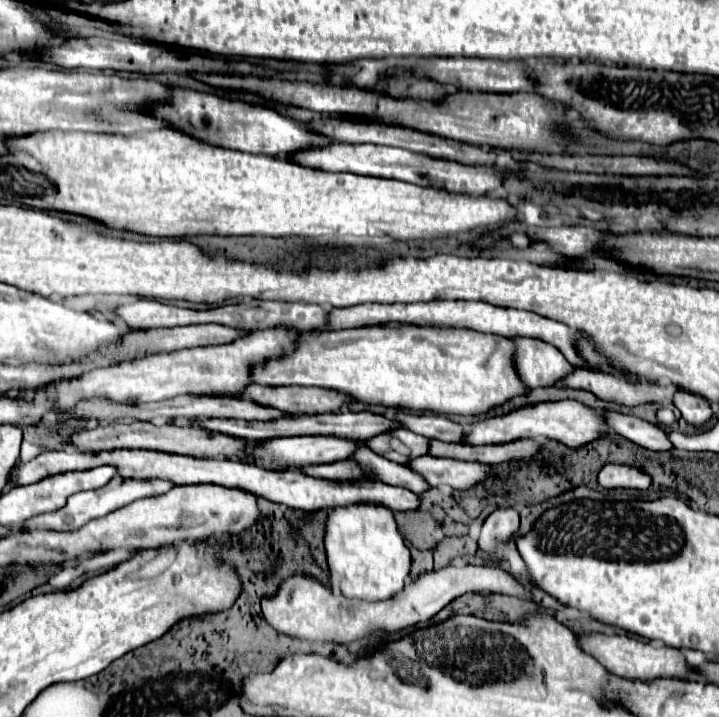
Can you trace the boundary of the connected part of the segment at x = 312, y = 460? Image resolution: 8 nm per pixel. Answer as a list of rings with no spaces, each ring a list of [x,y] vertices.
[[[306,435],[306,437],[280,437],[280,439],[268,439],[258,443],[250,453],[252,461],[262,465],[264,469],[272,471],[286,471],[294,467],[304,467],[304,465],[318,465],[318,463],[328,463],[328,461],[342,461],[348,459],[360,443],[344,437],[334,437],[334,435]]]

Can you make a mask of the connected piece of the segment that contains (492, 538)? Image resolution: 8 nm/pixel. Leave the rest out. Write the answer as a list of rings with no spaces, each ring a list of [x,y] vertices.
[[[498,507],[496,513],[490,513],[482,525],[480,533],[480,549],[494,551],[496,545],[506,543],[514,533],[518,533],[520,519],[516,507]]]

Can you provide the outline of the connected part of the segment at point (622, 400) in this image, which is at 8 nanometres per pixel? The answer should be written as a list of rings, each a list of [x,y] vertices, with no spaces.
[[[574,369],[564,381],[562,387],[572,387],[572,389],[586,389],[598,395],[600,399],[614,401],[620,405],[640,405],[640,403],[654,403],[664,397],[672,397],[678,387],[662,387],[658,383],[644,383],[644,381],[634,381],[626,379],[614,373],[602,373],[602,371],[592,371],[592,369]]]

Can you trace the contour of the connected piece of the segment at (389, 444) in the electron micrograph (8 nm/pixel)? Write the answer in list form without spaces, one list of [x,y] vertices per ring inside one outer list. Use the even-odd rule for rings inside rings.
[[[404,427],[376,435],[368,439],[366,443],[374,453],[386,457],[388,461],[400,463],[400,465],[408,465],[412,459],[428,455],[428,449],[430,449],[428,437],[416,435]]]

